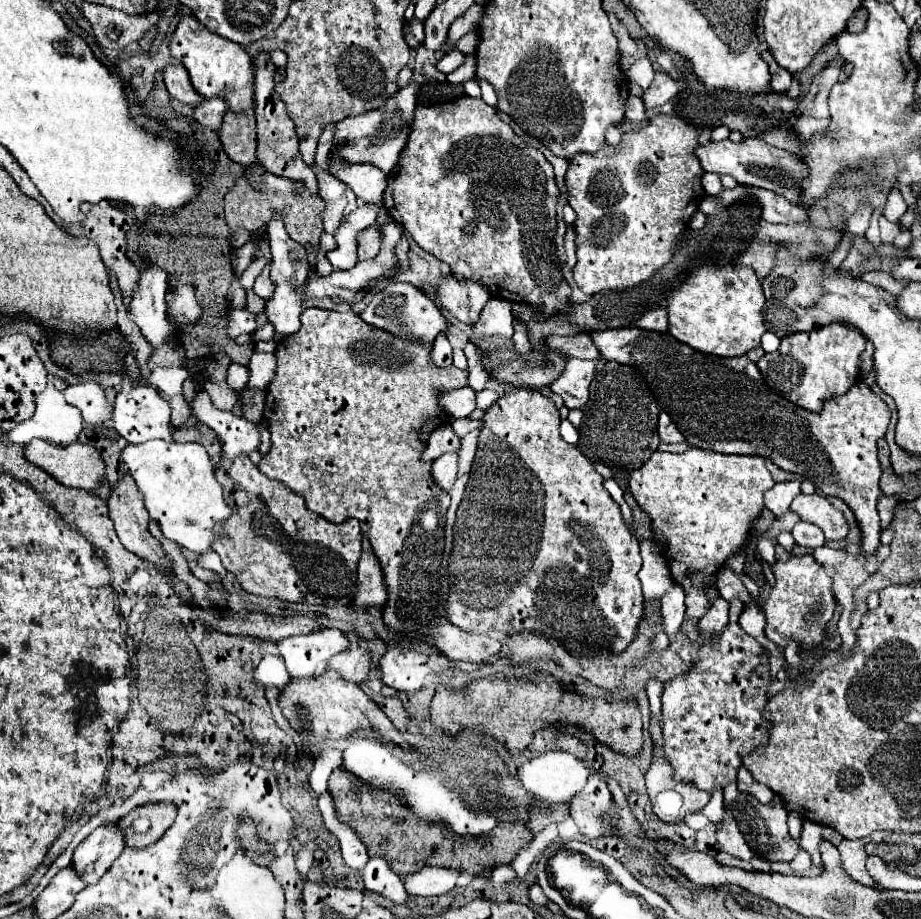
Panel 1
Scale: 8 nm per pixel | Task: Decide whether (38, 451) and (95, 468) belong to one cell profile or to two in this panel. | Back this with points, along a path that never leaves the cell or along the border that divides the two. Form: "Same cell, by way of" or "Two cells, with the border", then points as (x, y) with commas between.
Same cell, by way of (52, 461)

